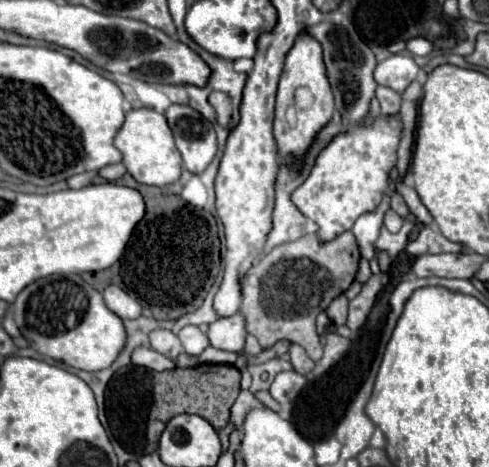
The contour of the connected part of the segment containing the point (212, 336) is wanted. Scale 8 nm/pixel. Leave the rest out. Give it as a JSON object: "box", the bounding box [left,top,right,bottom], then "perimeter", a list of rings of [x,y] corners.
{"box":[207,312,245,352],"perimeter":[[[237,312],[235,316],[229,318],[219,318],[209,326],[207,338],[209,344],[217,350],[227,350],[227,352],[241,352],[245,344],[245,324],[243,316]]]}

